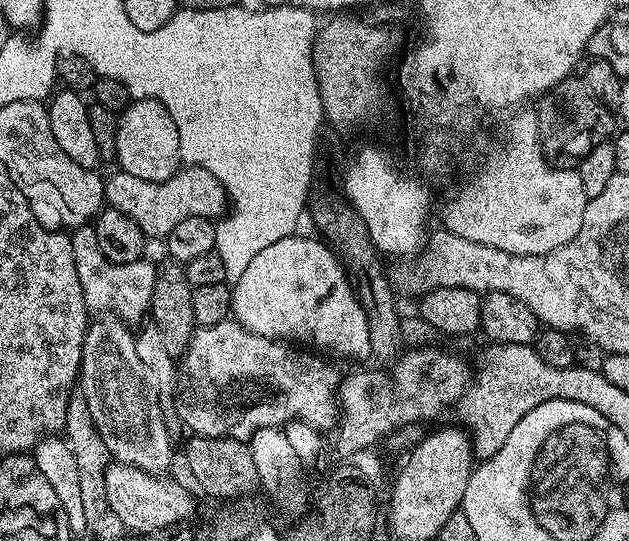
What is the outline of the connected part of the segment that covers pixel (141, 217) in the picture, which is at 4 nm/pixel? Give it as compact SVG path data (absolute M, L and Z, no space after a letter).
M186 166L162 183L142 181L120 169L114 171L113 176L105 179L105 203L135 221L135 225L139 225L147 237L167 236L171 229L175 229L175 225L179 225L179 221L187 221L187 217L216 220L227 210L225 190L205 169Z

